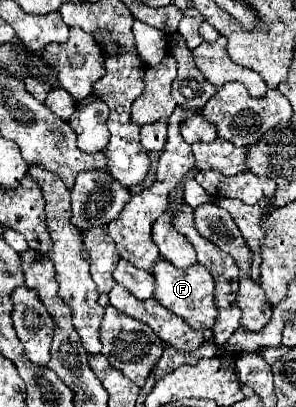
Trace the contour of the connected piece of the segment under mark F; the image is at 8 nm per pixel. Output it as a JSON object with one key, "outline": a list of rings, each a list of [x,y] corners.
{"outline":[[[159,259],[155,263],[153,275],[155,275],[155,299],[163,307],[167,307],[177,317],[183,317],[193,329],[213,327],[217,319],[217,309],[213,303],[213,281],[211,281],[211,273],[203,269],[203,265],[195,263],[193,267],[187,267],[187,269],[175,269],[169,261]]]}

